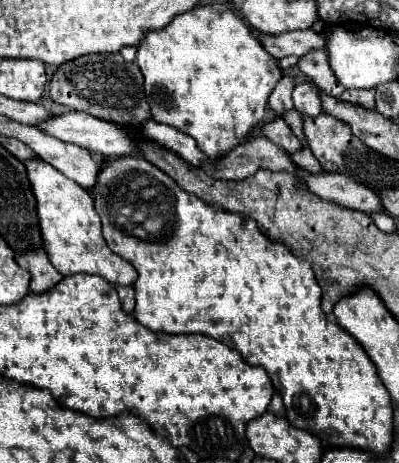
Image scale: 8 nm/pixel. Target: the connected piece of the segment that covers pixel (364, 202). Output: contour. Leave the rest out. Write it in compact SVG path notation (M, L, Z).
M298 169L298 175L310 185L310 191L326 201L334 201L346 209L356 209L364 213L382 213L382 201L380 195L372 189L354 183L350 177L340 173L320 173L310 175L304 169Z

